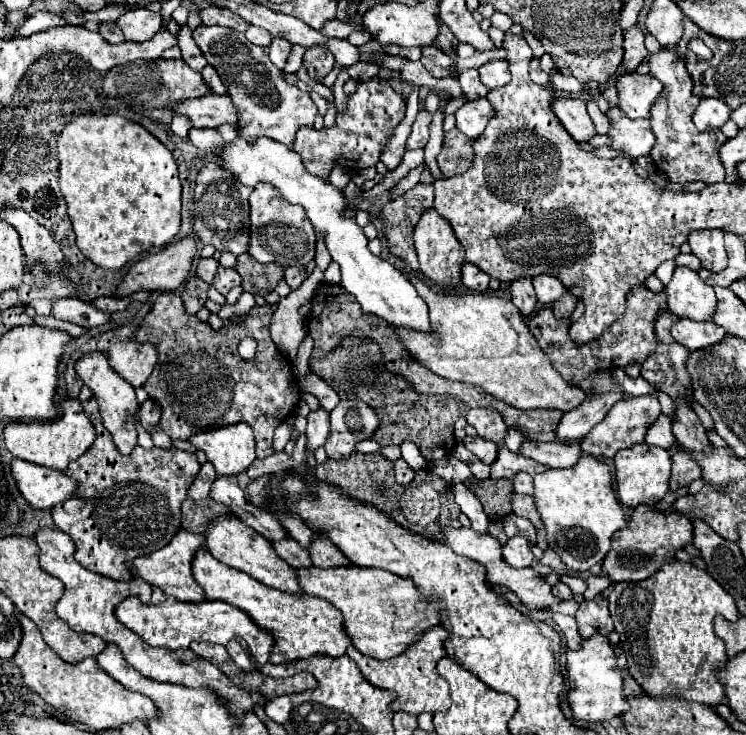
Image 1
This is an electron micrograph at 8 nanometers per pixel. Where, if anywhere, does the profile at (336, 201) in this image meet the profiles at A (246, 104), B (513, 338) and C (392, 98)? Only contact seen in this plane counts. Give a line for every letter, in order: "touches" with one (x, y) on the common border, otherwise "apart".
A: touches (266, 137)
B: touches (427, 308)
C: touches (304, 166)

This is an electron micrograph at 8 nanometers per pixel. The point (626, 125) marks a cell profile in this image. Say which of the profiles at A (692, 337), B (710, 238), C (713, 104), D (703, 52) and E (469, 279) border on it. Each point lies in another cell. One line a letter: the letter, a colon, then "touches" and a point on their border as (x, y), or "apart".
A: apart
B: apart
C: apart
D: apart
E: apart

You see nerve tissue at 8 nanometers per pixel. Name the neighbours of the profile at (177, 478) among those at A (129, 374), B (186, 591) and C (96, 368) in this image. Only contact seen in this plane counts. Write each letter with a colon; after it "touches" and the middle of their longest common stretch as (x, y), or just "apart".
A: apart
B: touches (137, 557)
C: touches (104, 424)

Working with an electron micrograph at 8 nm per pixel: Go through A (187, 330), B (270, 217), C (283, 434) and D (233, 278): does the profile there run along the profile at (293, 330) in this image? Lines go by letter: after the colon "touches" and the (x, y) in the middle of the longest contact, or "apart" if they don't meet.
A: touches (273, 341)
B: touches (315, 245)
C: apart
D: apart

